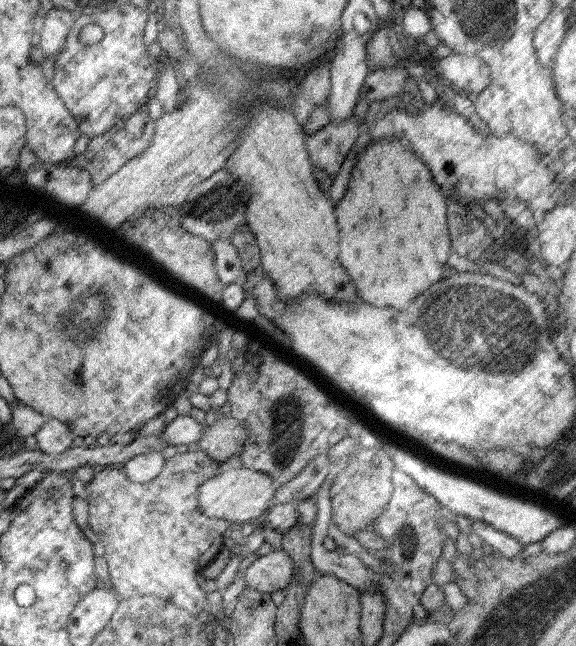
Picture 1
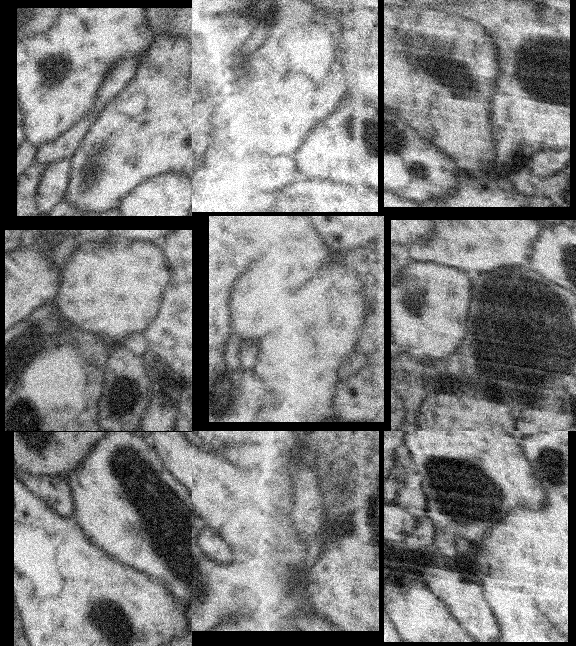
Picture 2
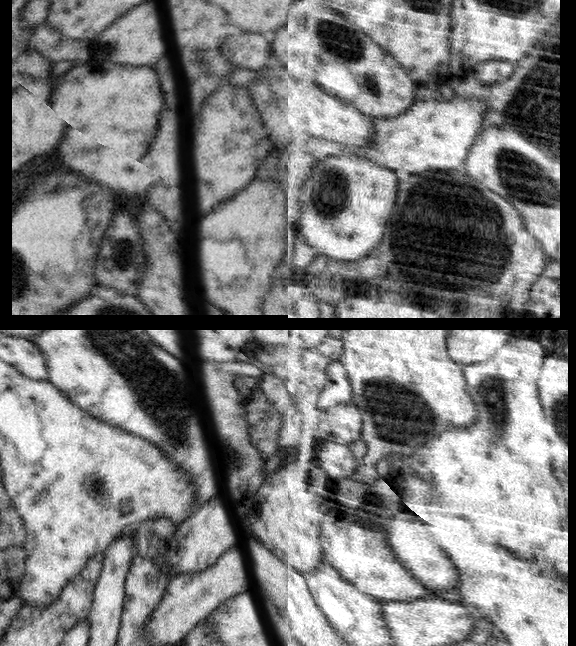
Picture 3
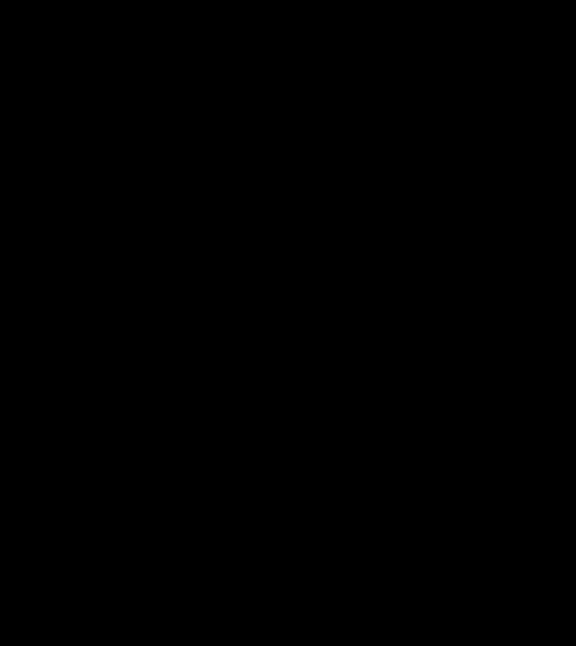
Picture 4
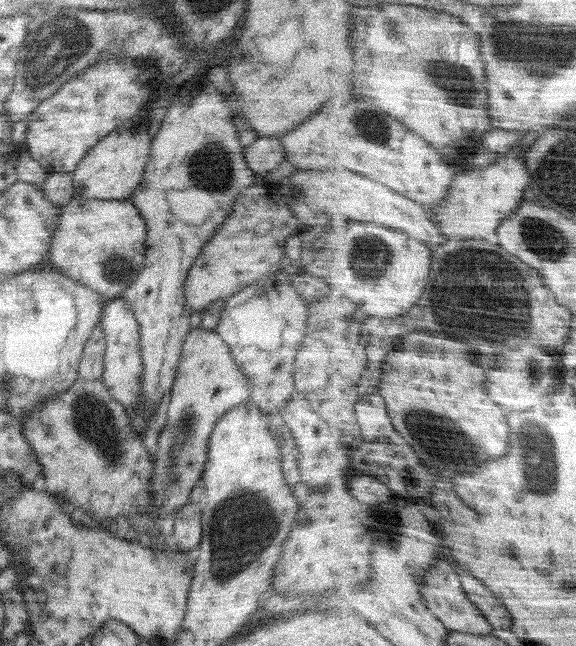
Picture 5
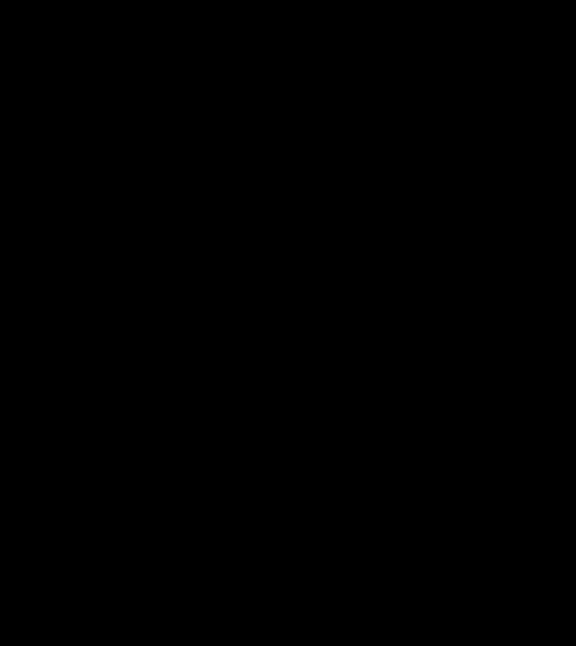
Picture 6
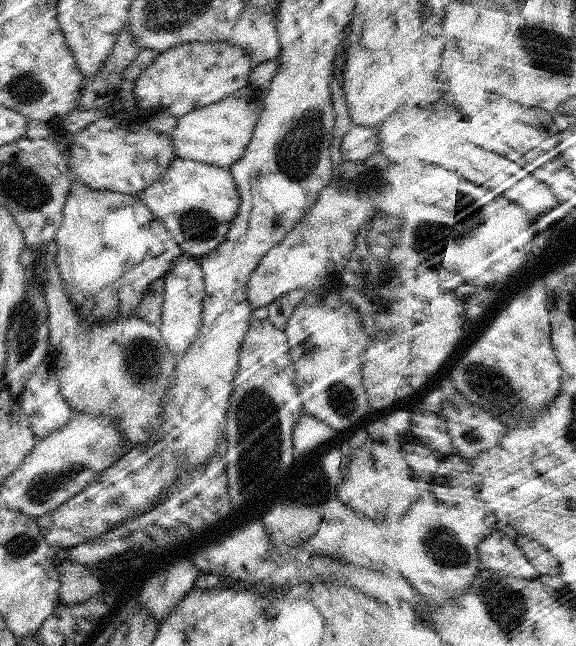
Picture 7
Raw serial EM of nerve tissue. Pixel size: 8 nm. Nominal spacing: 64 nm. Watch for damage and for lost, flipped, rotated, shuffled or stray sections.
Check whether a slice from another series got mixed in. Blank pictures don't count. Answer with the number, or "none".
1

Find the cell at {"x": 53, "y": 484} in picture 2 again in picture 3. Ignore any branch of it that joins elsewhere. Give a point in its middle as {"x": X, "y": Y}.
{"x": 21, "y": 352}

